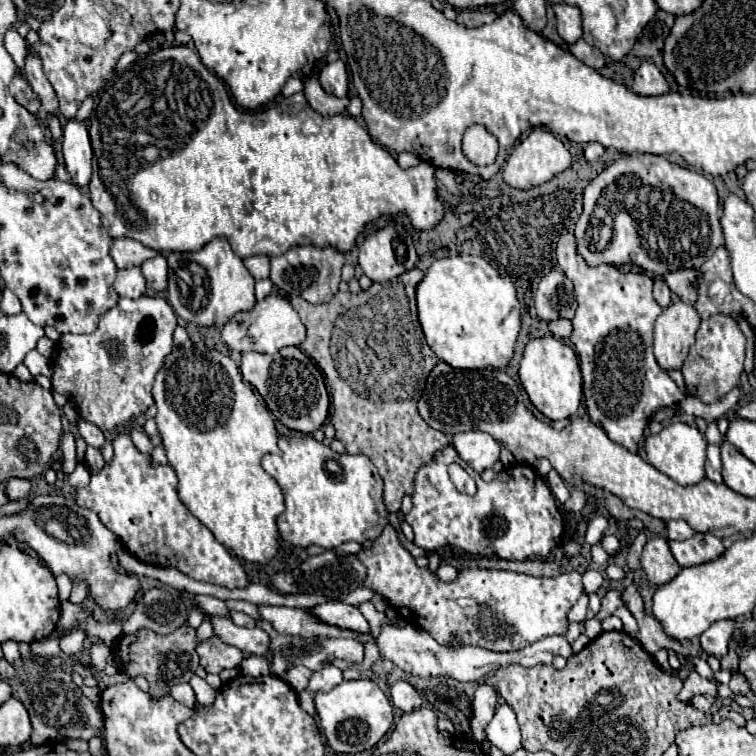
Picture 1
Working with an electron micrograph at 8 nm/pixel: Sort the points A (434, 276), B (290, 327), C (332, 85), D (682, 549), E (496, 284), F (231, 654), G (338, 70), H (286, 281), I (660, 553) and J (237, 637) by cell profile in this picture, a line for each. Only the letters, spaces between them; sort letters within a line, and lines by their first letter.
A E
B
C G
D
F
H
I
J

